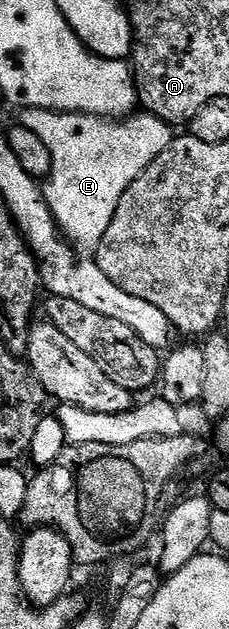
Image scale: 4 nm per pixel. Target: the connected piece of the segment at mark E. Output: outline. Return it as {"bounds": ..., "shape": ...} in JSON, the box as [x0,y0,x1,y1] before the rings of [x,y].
{"bounds":[19,109,174,254],"shape":[[[25,109],[19,115],[19,124],[34,131],[50,151],[52,170],[42,188],[60,232],[81,254],[95,254],[110,219],[114,219],[118,199],[166,151],[174,136],[173,126],[147,111],[123,119],[59,113],[57,109]]]}

